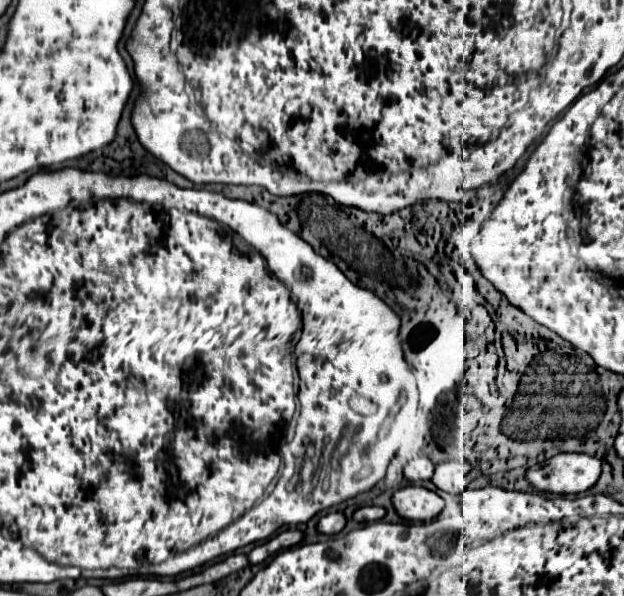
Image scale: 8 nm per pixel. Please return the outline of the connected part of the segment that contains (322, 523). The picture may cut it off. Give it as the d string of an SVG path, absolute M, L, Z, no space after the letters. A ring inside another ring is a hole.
M329 512L329 514L321 516L317 530L321 534L337 534L343 530L343 526L345 526L345 516L341 512Z

